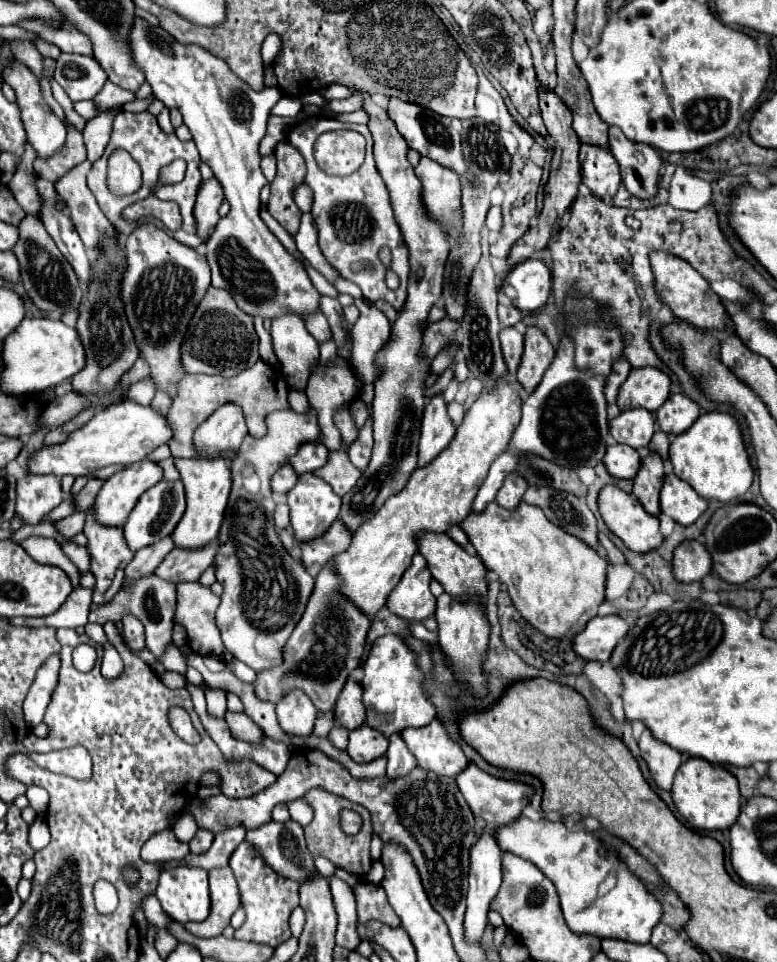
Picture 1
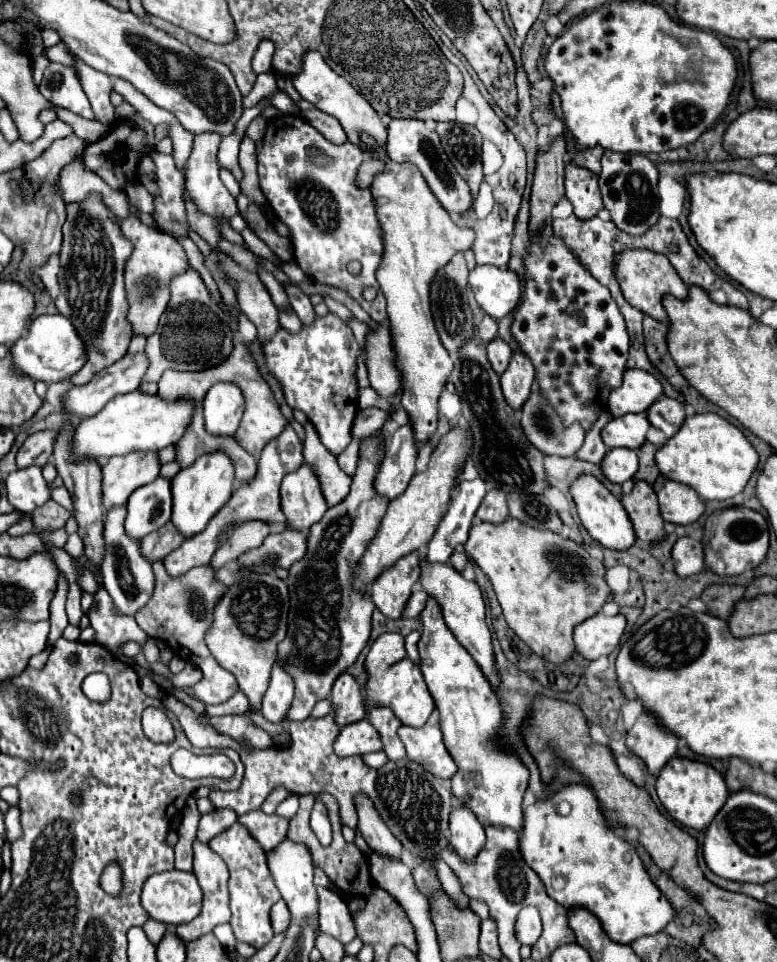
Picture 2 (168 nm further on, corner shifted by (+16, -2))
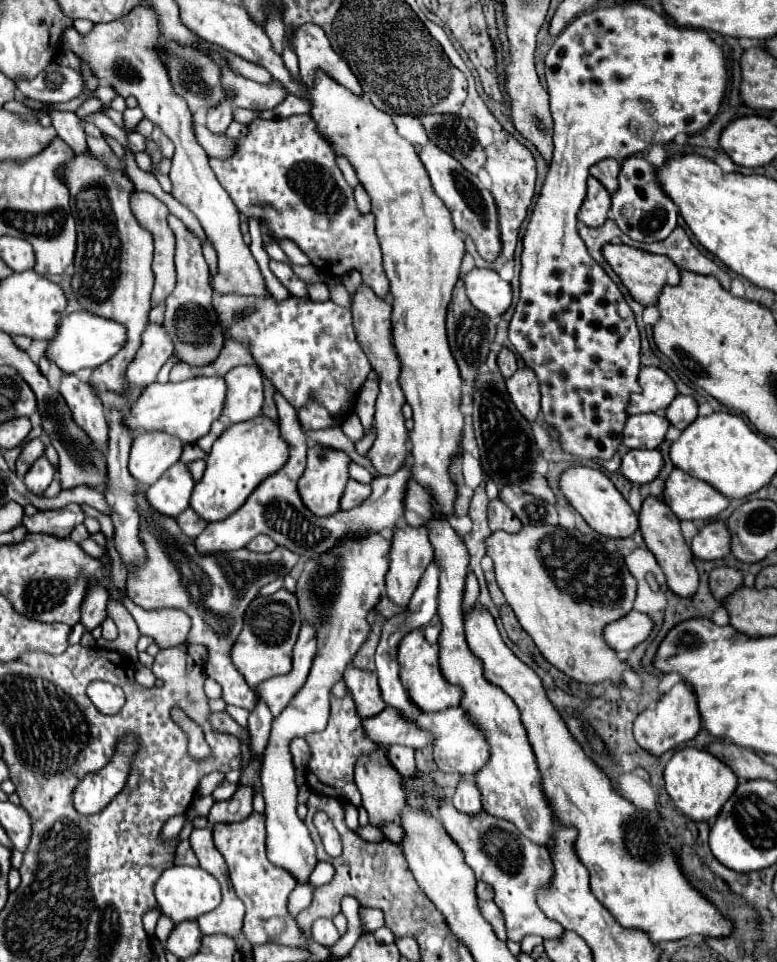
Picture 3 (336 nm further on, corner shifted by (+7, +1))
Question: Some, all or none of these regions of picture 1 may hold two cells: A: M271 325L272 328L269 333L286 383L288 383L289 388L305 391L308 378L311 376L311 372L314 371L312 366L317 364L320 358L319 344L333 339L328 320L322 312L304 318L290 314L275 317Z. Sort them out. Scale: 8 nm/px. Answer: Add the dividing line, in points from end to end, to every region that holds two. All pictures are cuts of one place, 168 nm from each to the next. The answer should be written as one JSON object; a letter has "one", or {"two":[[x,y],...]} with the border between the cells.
{"A":{"two":[[303,318],[305,328],[319,343]]}}

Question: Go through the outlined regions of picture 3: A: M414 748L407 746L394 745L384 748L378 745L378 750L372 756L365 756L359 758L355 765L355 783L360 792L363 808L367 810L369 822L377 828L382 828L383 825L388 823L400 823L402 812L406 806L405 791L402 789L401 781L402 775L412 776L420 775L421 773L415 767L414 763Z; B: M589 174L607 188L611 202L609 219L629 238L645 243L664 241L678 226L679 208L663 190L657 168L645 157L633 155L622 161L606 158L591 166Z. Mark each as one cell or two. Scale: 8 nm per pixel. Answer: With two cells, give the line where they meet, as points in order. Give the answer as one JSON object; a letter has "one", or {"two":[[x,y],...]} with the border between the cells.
{"A":{"two":[[385,748],[384,752],[388,762],[401,775]]},"B":{"two":[[620,161],[617,186],[610,193]]}}

